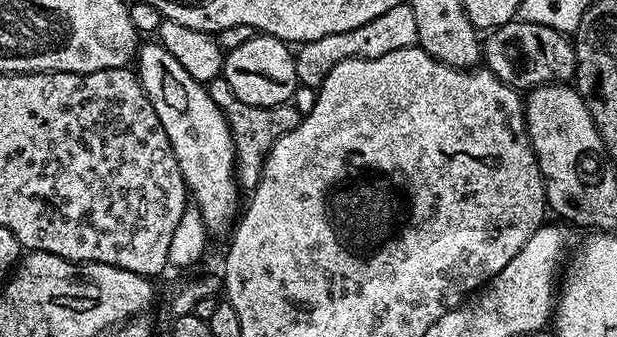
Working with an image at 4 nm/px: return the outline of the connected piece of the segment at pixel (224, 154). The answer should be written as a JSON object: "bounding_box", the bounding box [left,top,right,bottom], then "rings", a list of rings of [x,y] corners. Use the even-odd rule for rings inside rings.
{"bounding_box":[137,41,241,233],"rings":[[[158,41],[144,42],[140,46],[137,52],[138,63],[139,80],[157,117],[161,117],[161,125],[173,145],[177,165],[181,169],[183,179],[187,182],[187,189],[194,206],[199,208],[208,232],[215,233],[223,230],[226,232],[236,222],[237,212],[241,207],[241,199],[239,203],[241,188],[235,181],[235,146],[223,110],[215,104],[213,97],[209,97],[206,86],[189,77],[189,73],[185,73],[185,69],[181,69],[179,62],[173,58],[173,53],[166,51]]]}

